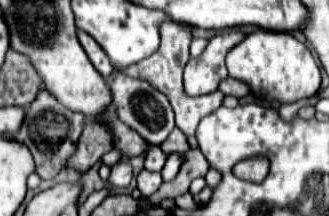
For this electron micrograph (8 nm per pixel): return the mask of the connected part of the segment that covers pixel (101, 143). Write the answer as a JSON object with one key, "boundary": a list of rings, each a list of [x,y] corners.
{"boundary":[[[86,124],[82,132],[82,140],[76,144],[76,152],[64,162],[64,168],[74,168],[78,172],[88,172],[100,158],[102,154],[110,152],[110,132],[102,128],[102,124]]]}

